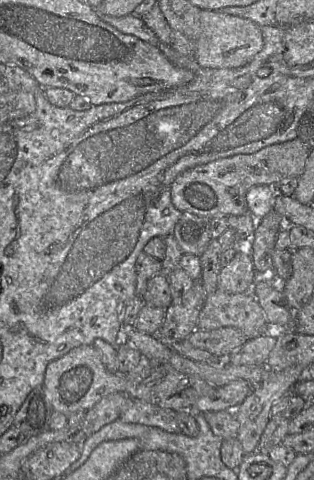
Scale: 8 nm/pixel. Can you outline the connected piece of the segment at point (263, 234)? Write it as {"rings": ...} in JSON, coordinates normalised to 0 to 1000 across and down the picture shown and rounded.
{"rings":[[[866,440],[838,452],[803,488],[803,529],[796,531],[815,567],[869,558],[866,531],[889,483],[911,473],[904,454]]]}

